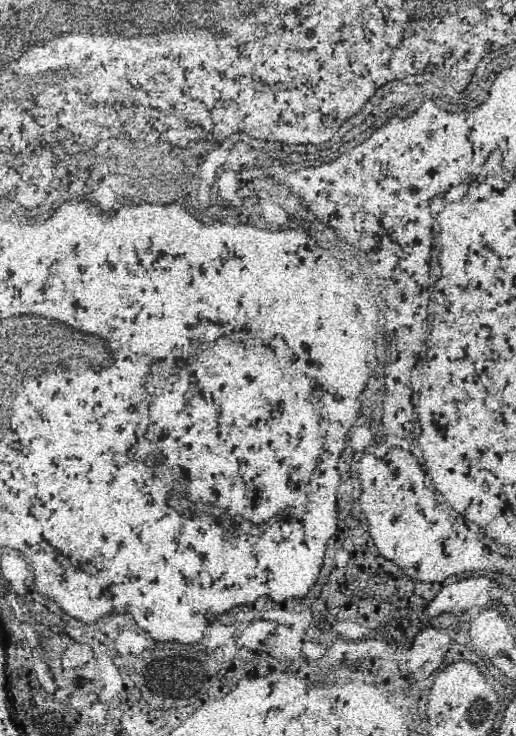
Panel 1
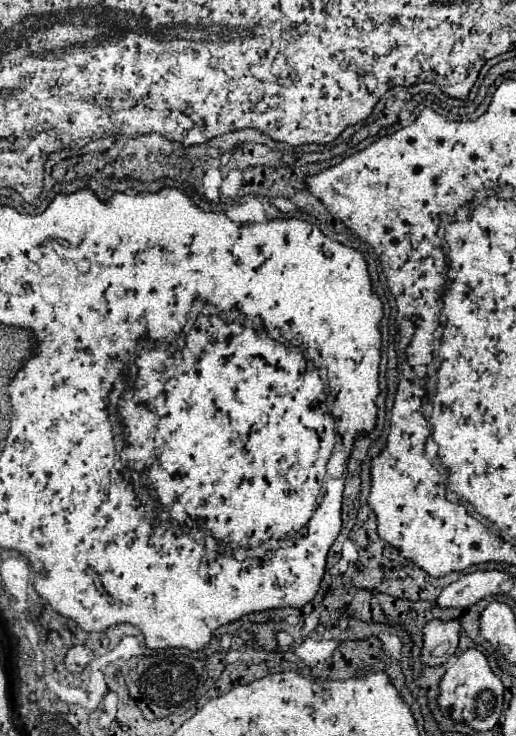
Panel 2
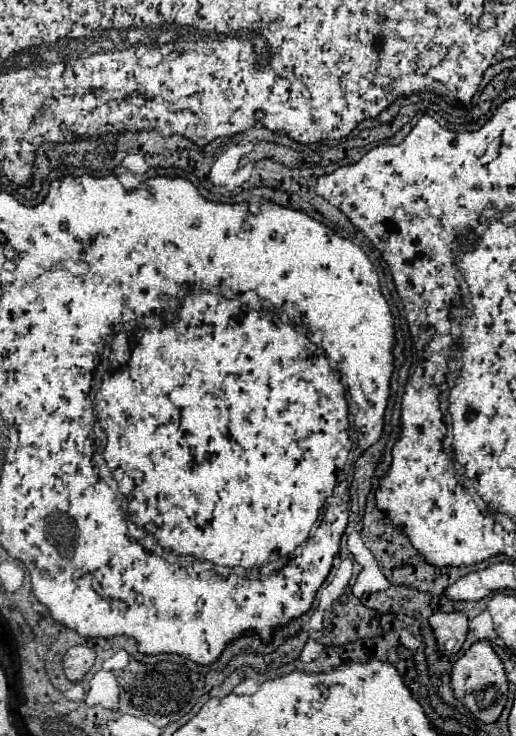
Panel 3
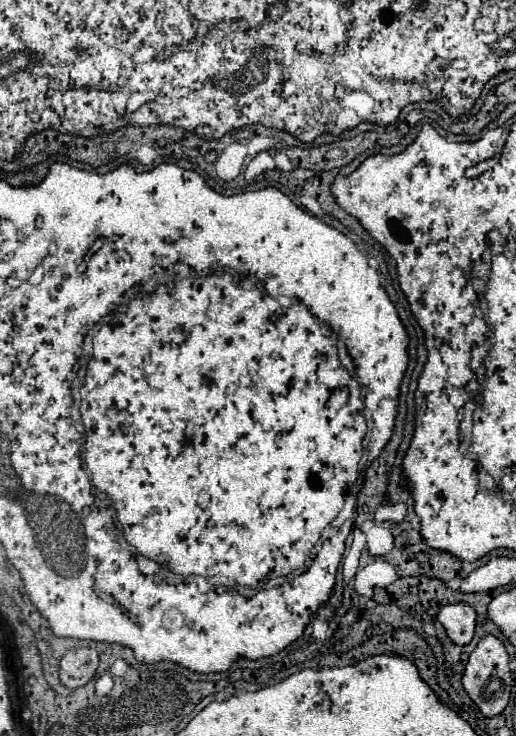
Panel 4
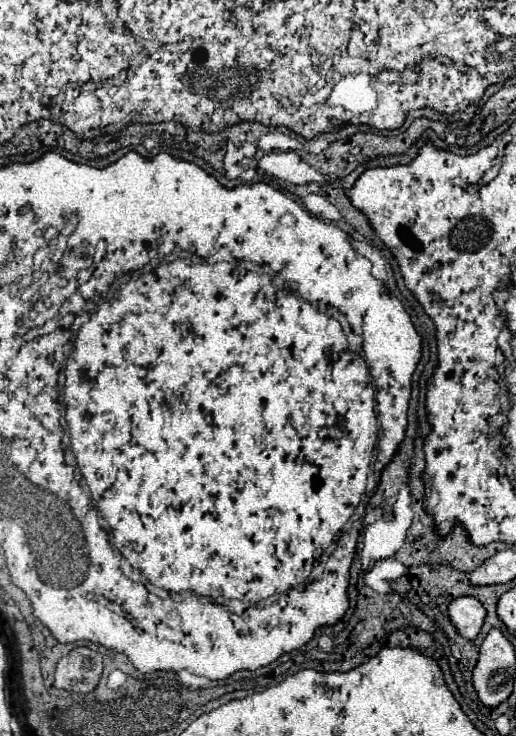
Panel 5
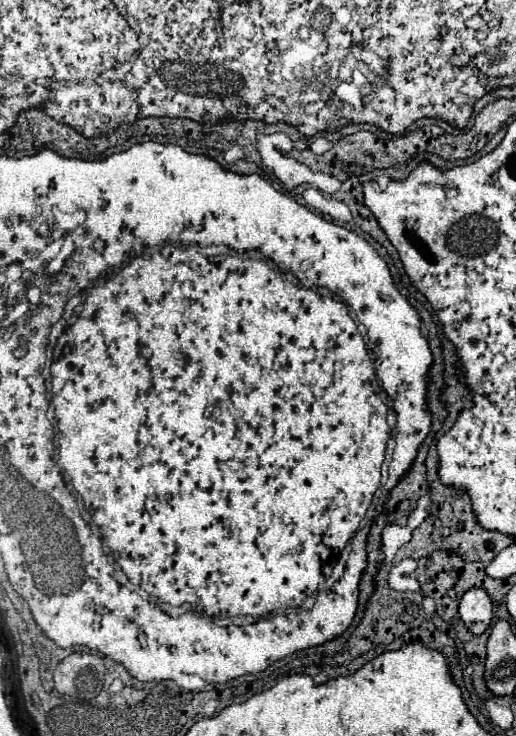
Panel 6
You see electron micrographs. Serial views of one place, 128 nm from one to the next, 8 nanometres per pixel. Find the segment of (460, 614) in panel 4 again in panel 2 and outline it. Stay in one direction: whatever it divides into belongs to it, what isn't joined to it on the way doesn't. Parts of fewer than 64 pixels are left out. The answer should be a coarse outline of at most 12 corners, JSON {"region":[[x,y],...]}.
{"region":[[458,620],[424,626],[422,662],[442,666],[458,648]]}

